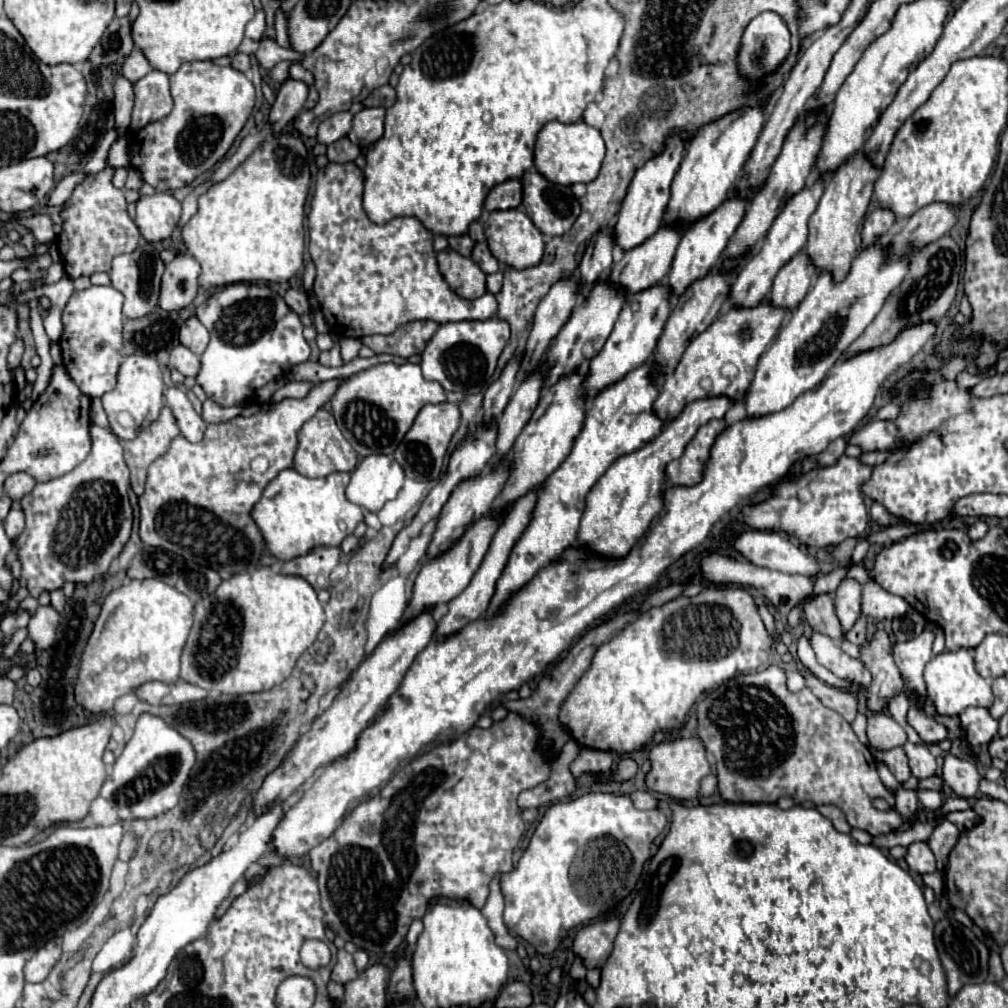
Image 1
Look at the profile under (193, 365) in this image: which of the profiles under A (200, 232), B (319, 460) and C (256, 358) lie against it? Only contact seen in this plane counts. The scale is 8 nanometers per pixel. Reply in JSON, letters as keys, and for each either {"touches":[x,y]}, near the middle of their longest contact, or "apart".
{"A":"apart","B":"apart","C":{"touches":[200,366]}}

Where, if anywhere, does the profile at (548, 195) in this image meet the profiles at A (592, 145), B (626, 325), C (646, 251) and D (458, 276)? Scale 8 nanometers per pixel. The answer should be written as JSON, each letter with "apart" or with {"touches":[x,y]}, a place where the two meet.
{"A":{"touches":[545,176]},"B":"apart","C":"apart","D":"apart"}

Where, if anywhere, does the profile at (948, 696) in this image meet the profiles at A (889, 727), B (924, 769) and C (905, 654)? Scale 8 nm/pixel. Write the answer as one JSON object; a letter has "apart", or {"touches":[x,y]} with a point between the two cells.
{"A":"apart","B":"apart","C":{"touches":[923,676]}}

